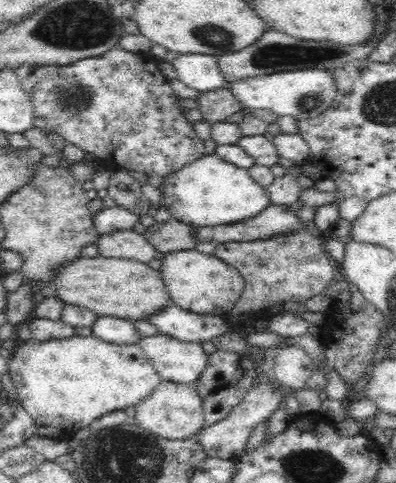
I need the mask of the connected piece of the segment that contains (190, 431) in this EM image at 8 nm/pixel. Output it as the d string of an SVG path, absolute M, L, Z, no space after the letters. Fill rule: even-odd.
M161 381L160 385L135 405L132 418L138 425L164 439L186 439L205 426L202 398L191 384Z

